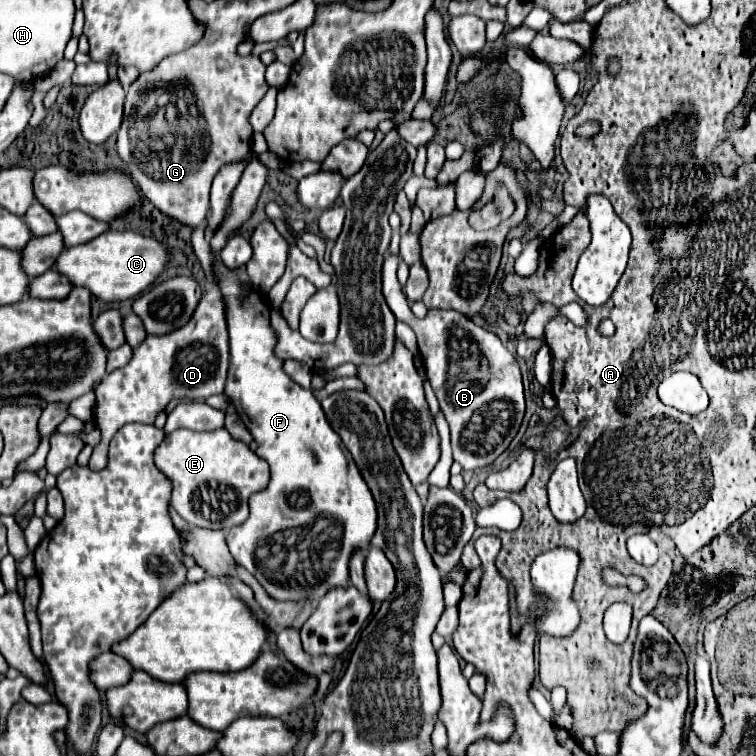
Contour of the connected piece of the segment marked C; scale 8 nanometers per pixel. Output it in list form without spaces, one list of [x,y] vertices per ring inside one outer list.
[[[108,231],[84,245],[64,249],[54,267],[76,287],[88,287],[94,297],[106,303],[120,303],[138,297],[146,287],[150,287],[168,267],[168,255],[168,247],[152,237],[134,231]]]

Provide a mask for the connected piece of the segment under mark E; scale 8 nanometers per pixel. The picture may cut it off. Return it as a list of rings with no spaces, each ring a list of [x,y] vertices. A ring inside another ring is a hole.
[[[224,427],[204,433],[176,429],[158,445],[154,461],[174,485],[172,507],[178,515],[194,527],[218,529],[224,533],[248,519],[248,497],[266,489],[270,481],[268,463],[242,441],[234,441]]]

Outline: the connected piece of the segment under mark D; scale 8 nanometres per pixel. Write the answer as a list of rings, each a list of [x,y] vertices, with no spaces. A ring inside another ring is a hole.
[[[198,227],[192,233],[192,247],[206,273],[206,291],[196,307],[192,319],[166,335],[148,335],[146,341],[134,349],[134,357],[126,367],[114,369],[96,387],[96,427],[102,431],[100,443],[94,447],[88,467],[100,471],[106,465],[108,443],[112,435],[126,423],[154,423],[156,415],[172,399],[208,399],[210,395],[224,393],[224,383],[228,377],[230,351],[228,351],[228,331],[224,301],[220,301],[220,289],[212,281],[212,253],[205,239],[205,228]]]

